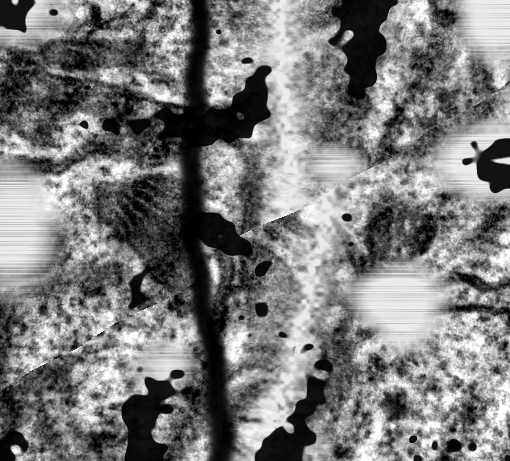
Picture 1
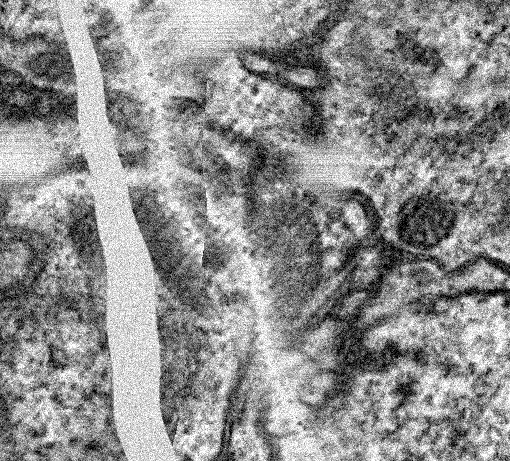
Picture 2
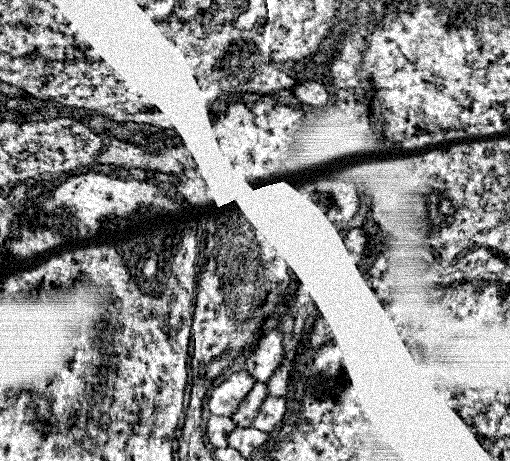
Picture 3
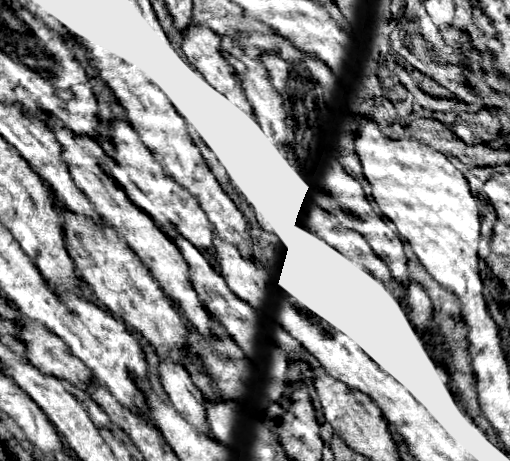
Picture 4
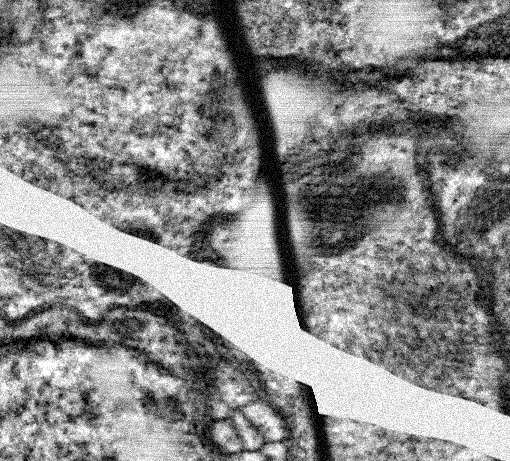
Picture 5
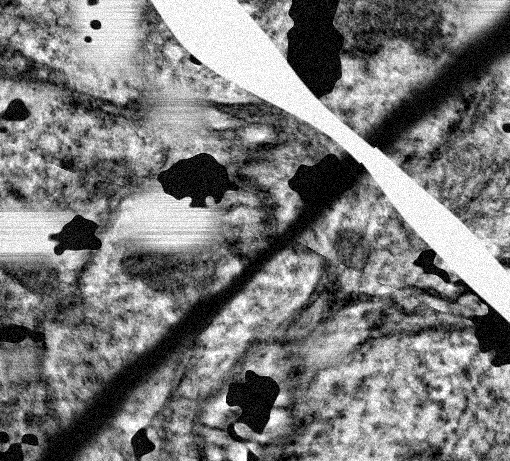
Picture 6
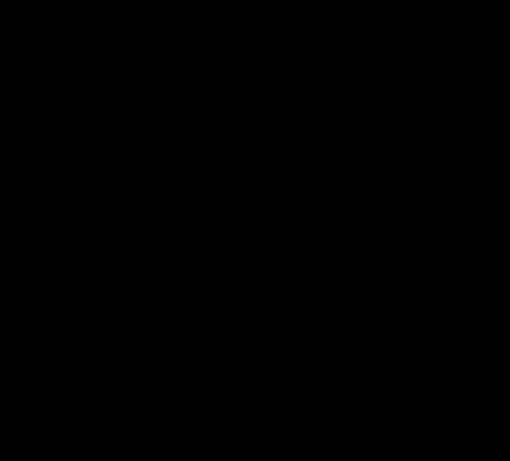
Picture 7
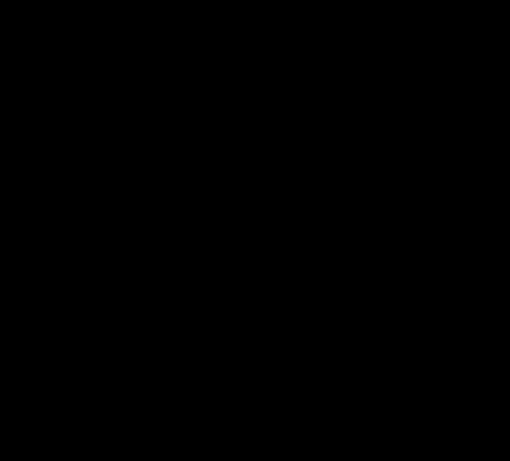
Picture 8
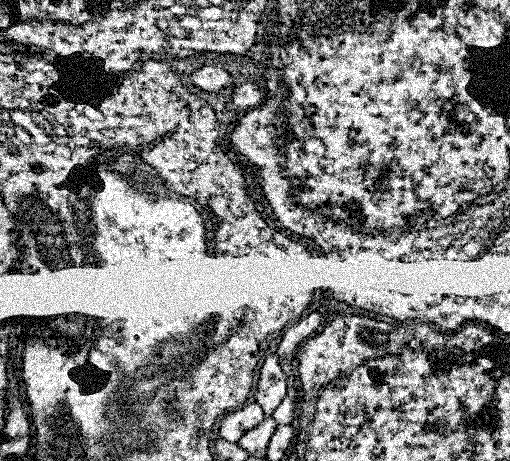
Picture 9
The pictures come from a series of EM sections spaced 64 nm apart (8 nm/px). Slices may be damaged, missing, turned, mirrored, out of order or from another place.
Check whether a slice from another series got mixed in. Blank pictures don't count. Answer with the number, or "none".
4

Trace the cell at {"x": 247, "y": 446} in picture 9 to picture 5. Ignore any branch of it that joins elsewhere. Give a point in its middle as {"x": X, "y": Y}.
{"x": 248, "y": 437}

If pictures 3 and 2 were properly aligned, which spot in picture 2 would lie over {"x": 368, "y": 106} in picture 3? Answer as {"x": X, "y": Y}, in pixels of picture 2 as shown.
{"x": 355, "y": 88}

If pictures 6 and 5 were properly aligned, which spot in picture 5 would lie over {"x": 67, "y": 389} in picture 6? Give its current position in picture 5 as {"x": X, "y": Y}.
{"x": 470, "y": 334}

